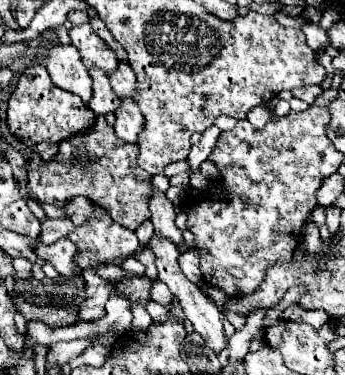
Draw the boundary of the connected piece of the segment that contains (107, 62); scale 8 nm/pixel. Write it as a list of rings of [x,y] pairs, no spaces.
[[[89,22],[81,26],[73,26],[69,30],[69,36],[71,36],[71,44],[81,52],[83,64],[87,68],[99,66],[105,72],[113,72],[117,68],[115,52],[93,32]]]

